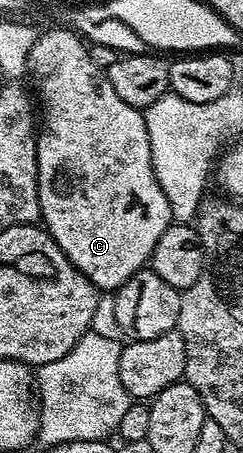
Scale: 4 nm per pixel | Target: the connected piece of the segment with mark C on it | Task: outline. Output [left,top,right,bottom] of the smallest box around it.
[28,29,174,292]

